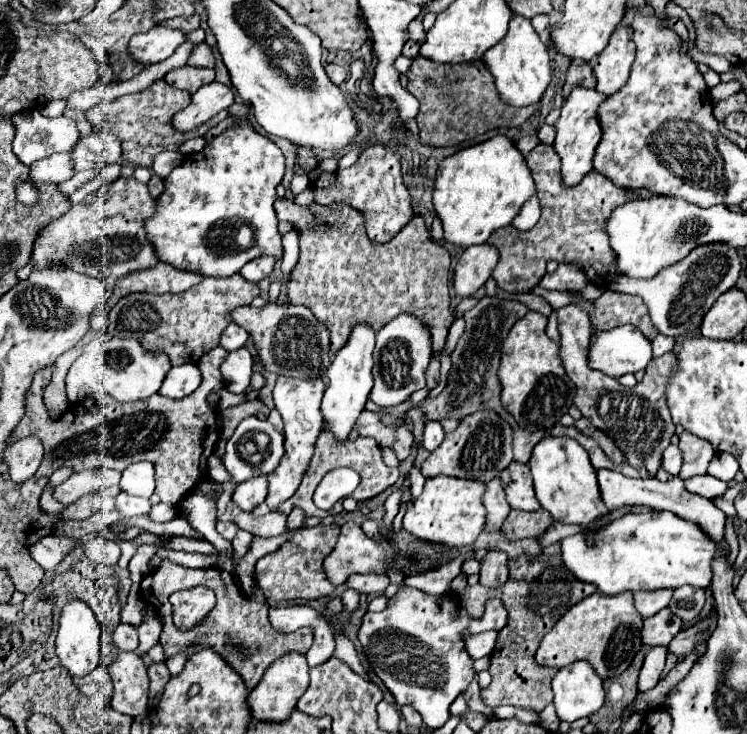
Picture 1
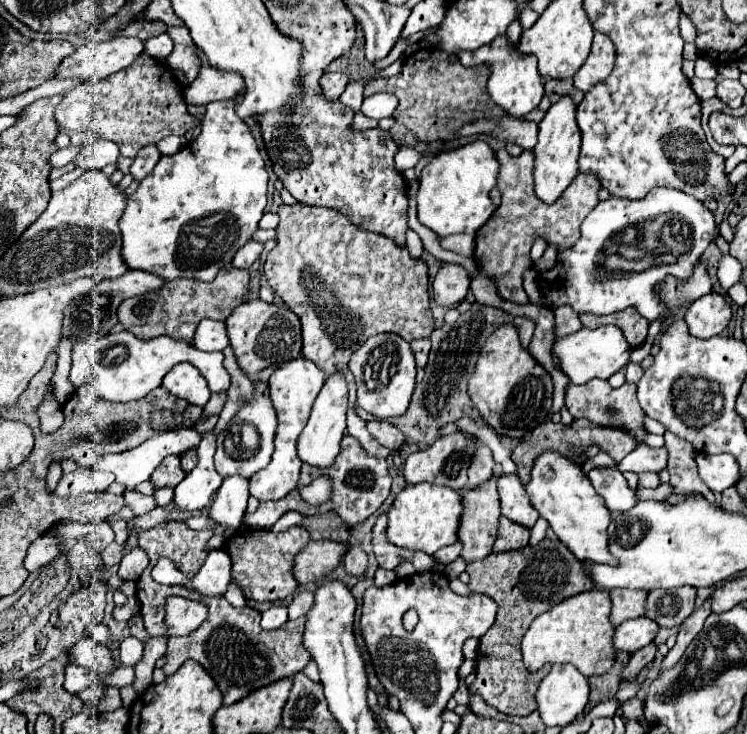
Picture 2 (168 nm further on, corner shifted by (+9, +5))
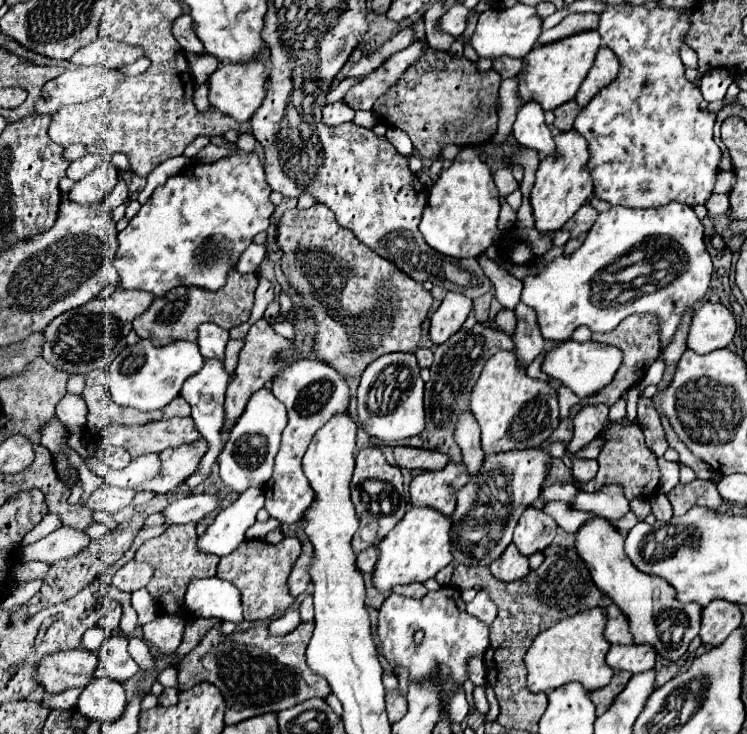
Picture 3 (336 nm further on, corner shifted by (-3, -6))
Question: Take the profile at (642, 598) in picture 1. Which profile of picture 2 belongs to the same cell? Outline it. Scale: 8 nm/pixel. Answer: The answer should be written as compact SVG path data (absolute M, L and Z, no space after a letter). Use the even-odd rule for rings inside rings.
M612 589L612 623L620 625L628 619L644 615L648 591L632 591L632 589Z

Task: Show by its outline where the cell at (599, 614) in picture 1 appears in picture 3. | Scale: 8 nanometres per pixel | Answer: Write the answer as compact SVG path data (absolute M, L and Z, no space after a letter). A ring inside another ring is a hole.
M592 608L588 612L568 616L548 630L540 632L528 648L524 662L528 668L530 692L552 692L568 682L580 682L586 690L598 690L608 684L614 670L606 664L610 644L604 640L604 610Z

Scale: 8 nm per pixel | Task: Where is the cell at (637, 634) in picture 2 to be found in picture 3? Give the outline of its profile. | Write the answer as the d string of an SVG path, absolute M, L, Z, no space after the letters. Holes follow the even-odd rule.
M646 644L636 646L612 646L610 652L606 654L606 664L614 670L628 670L632 674L642 674L646 670L654 668L656 652L648 648Z

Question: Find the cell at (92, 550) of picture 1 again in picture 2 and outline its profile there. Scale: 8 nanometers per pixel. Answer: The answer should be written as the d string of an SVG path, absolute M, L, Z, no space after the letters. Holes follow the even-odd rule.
M118 543L106 545L106 549L102 551L102 559L104 559L106 567L112 567L112 565L120 563L122 561L122 545L118 545Z

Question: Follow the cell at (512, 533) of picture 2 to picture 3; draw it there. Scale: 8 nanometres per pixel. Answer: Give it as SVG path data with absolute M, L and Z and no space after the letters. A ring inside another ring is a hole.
M508 546L504 554L490 564L490 572L496 580L502 582L514 582L528 576L528 558L520 556L516 548Z

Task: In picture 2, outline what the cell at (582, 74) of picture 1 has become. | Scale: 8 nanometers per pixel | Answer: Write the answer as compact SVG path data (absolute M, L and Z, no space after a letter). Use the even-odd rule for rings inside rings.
M550 79L544 87L546 87L546 95L552 103L556 103L562 95L572 95L572 99L576 103L580 103L582 97L584 97L584 93L574 87L572 79Z

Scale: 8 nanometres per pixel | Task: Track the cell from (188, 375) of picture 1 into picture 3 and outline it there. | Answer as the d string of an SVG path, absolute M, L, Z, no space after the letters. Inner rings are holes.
M212 358L212 360L204 360L204 366L194 376L190 376L182 386L180 396L192 406L192 418L196 422L196 428L202 432L204 440L208 442L208 452L200 460L198 470L186 480L186 484L190 488L196 488L206 480L206 476L210 474L210 468L216 464L216 458L222 450L222 440L220 440L220 426L222 426L222 416L224 416L222 404L224 404L224 392L226 392L226 386L230 384L230 380L232 380L232 376L224 370L224 362Z

